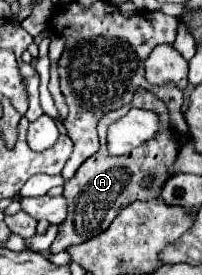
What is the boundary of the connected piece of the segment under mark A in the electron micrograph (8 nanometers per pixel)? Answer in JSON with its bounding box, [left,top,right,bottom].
[50,88,178,254]

